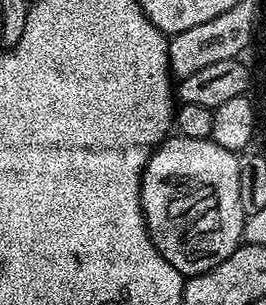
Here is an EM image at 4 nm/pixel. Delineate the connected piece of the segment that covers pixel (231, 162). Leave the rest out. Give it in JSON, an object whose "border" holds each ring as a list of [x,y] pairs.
{"border":[[[178,134],[168,135],[156,148],[143,171],[141,182],[141,206],[153,246],[177,269],[184,278],[213,270],[243,240],[245,213],[241,206],[241,182],[239,166],[241,160],[236,153],[217,146],[212,140],[185,138]]]}

